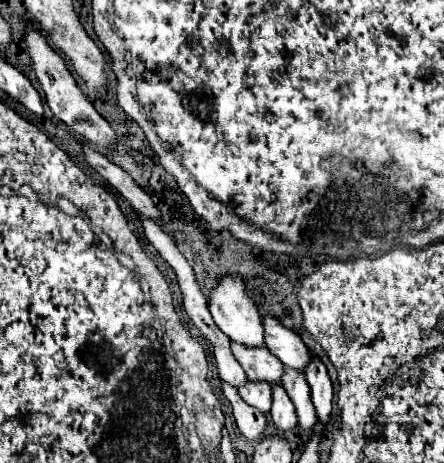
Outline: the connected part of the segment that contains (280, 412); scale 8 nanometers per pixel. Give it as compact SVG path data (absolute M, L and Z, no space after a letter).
M272 384L272 410L270 410L270 418L274 420L276 428L280 432L290 430L292 426L298 424L298 416L296 416L296 408L292 404L292 400L288 398L286 390L282 384Z

